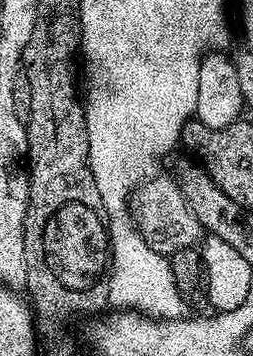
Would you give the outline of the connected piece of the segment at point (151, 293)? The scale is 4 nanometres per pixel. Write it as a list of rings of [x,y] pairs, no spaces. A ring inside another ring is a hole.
[[[110,219],[109,242],[111,245],[111,282],[109,299],[125,310],[136,310],[154,318],[177,318],[187,308],[175,286],[173,265],[161,253],[151,250],[140,234],[138,225],[124,224],[121,220]]]

